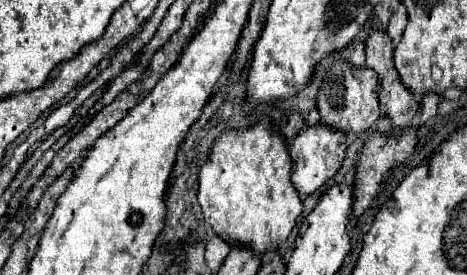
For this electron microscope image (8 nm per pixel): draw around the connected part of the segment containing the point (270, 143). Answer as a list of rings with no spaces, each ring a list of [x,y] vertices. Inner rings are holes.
[[[261,119],[255,127],[245,131],[227,131],[215,141],[209,159],[199,173],[199,205],[205,221],[213,227],[229,245],[241,245],[251,249],[255,255],[263,257],[273,249],[281,249],[287,243],[289,233],[293,231],[297,217],[303,211],[299,195],[291,183],[291,157],[285,147],[285,141],[279,135],[271,133],[269,119]]]

